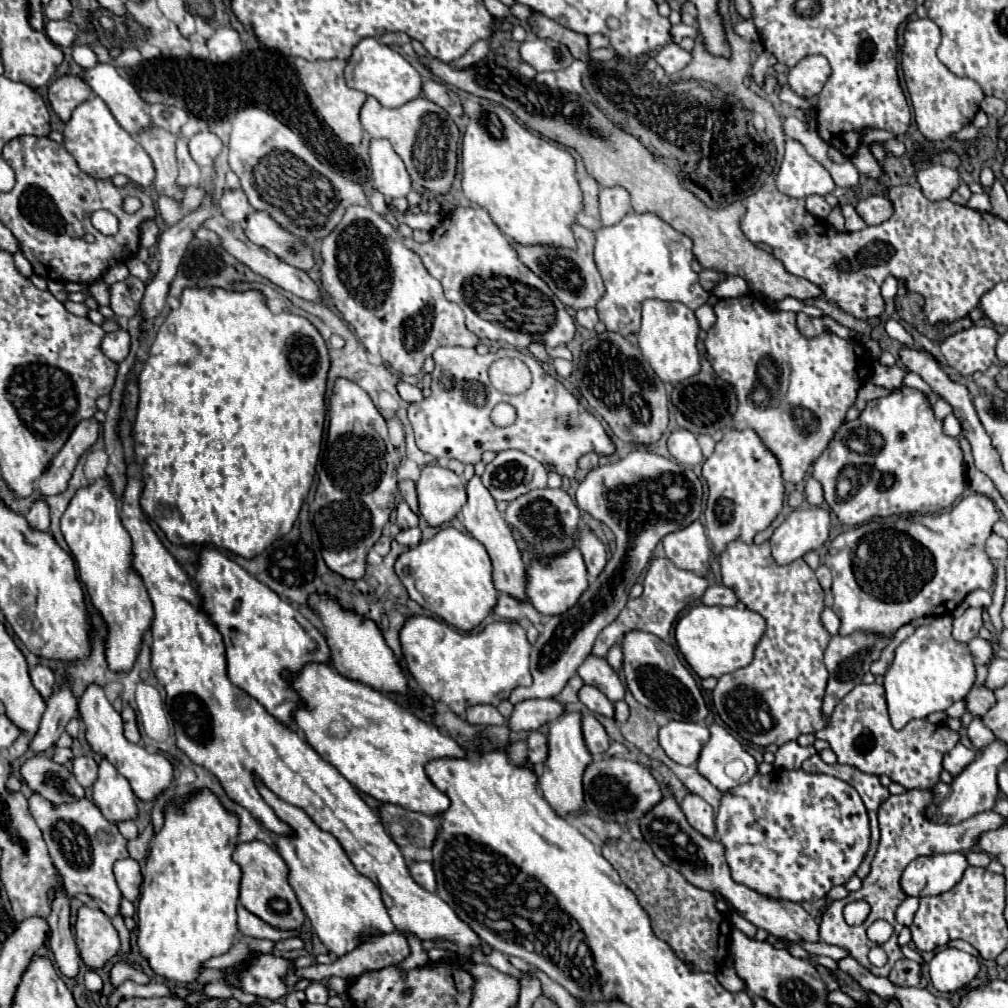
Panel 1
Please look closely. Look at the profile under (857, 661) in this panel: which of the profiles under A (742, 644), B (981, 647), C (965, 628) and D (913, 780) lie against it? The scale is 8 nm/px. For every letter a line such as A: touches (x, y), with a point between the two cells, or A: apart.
A: apart
B: apart
C: apart
D: touches (844, 696)

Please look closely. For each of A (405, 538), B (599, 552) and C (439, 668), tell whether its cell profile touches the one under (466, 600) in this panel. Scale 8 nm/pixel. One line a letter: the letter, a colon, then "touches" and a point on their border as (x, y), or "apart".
A: touches (413, 545)
B: apart
C: touches (450, 624)

